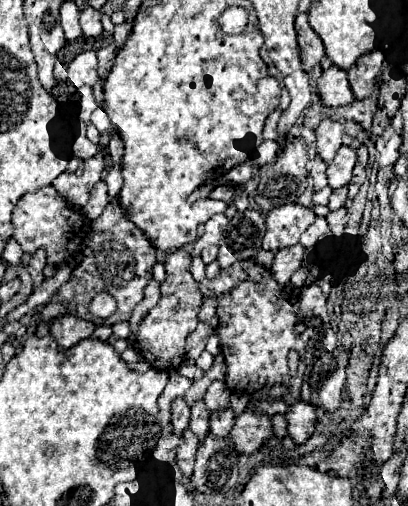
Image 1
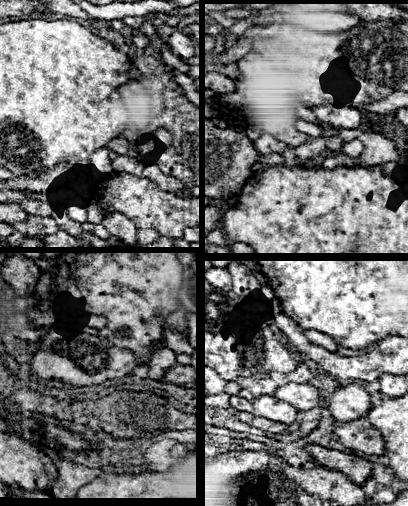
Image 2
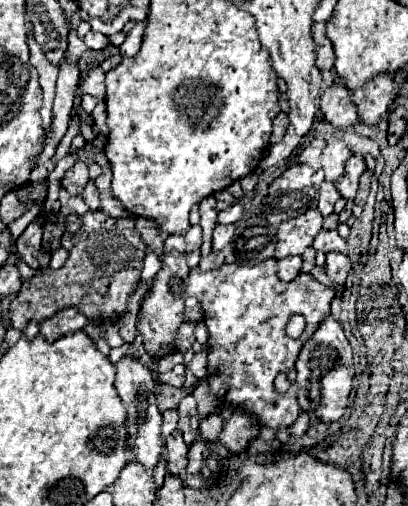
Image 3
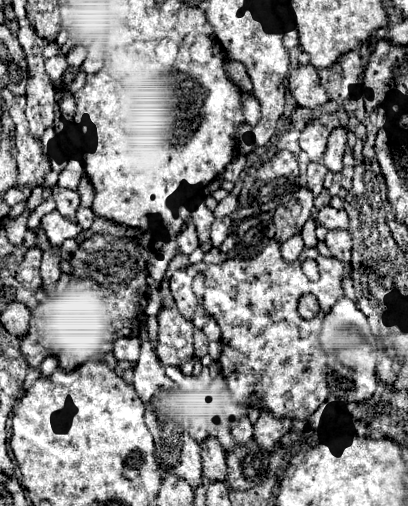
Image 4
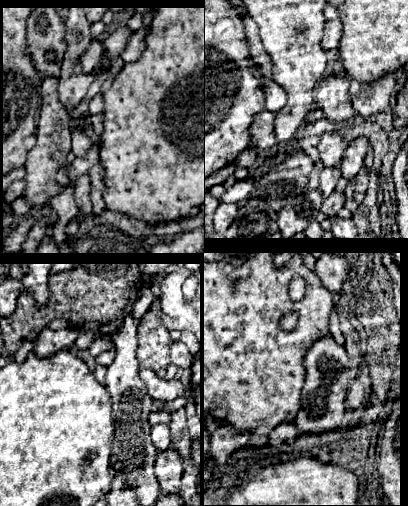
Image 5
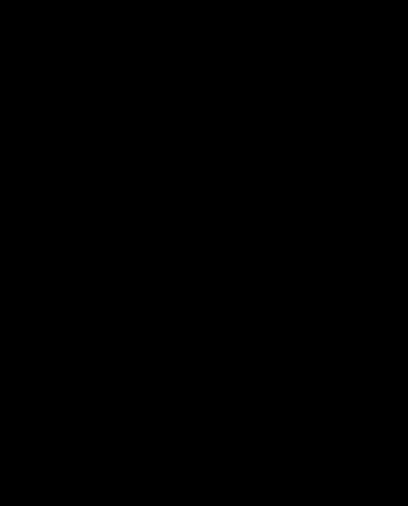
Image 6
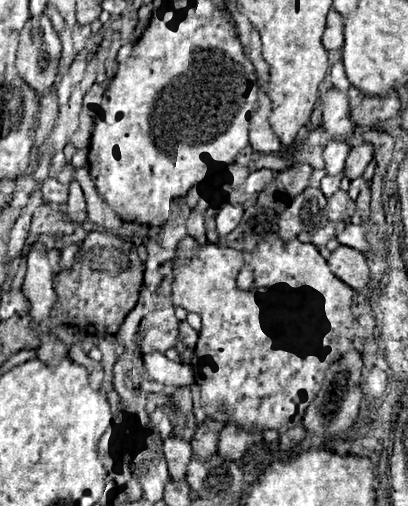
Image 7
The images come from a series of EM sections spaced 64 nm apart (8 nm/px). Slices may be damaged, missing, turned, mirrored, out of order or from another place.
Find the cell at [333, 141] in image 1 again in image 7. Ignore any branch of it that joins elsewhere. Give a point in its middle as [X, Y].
[336, 153]

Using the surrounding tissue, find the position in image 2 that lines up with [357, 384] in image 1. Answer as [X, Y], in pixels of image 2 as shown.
[48, 400]

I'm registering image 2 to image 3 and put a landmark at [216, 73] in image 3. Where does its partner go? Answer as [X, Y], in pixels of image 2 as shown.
[383, 279]

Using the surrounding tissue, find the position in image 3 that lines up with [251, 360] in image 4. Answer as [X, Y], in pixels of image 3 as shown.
[231, 367]

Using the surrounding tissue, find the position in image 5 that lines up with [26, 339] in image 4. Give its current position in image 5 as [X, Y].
[8, 315]

